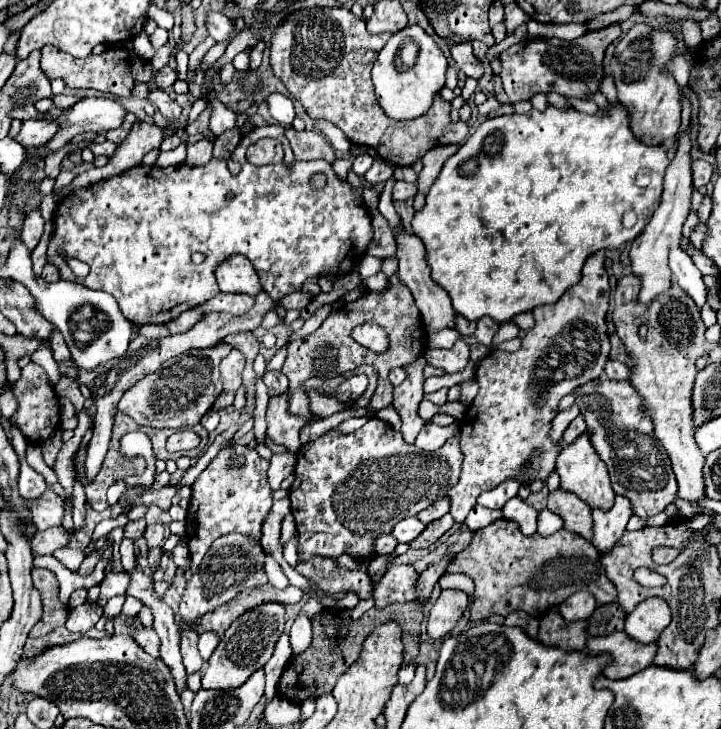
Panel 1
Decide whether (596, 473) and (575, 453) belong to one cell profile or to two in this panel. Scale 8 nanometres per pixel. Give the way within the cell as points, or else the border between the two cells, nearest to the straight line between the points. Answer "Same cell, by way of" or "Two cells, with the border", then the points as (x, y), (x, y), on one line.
Same cell, by way of (596, 474)

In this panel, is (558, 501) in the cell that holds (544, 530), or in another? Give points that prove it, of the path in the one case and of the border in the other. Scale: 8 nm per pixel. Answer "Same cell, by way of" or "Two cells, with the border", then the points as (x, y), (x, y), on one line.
Two cells, with the border (546, 509), (549, 509), (551, 512), (553, 512), (553, 514), (560, 516), (560, 519), (562, 520), (562, 529)

